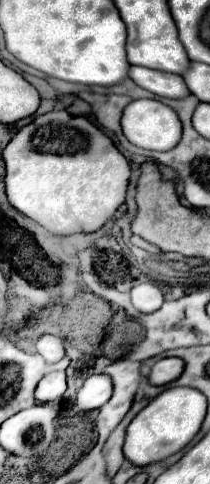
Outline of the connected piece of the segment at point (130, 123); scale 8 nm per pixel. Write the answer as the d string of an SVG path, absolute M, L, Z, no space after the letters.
M156 99L130 101L122 115L124 137L142 149L168 151L182 137L178 115Z

